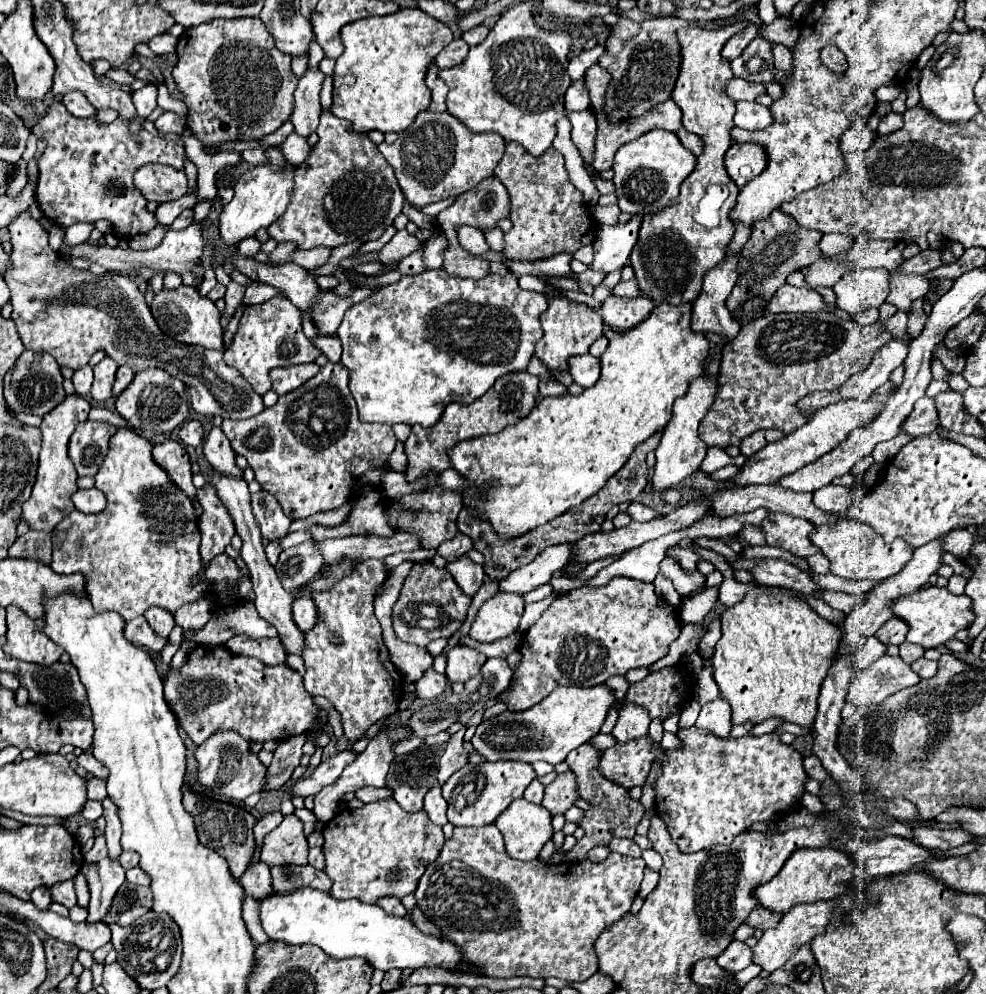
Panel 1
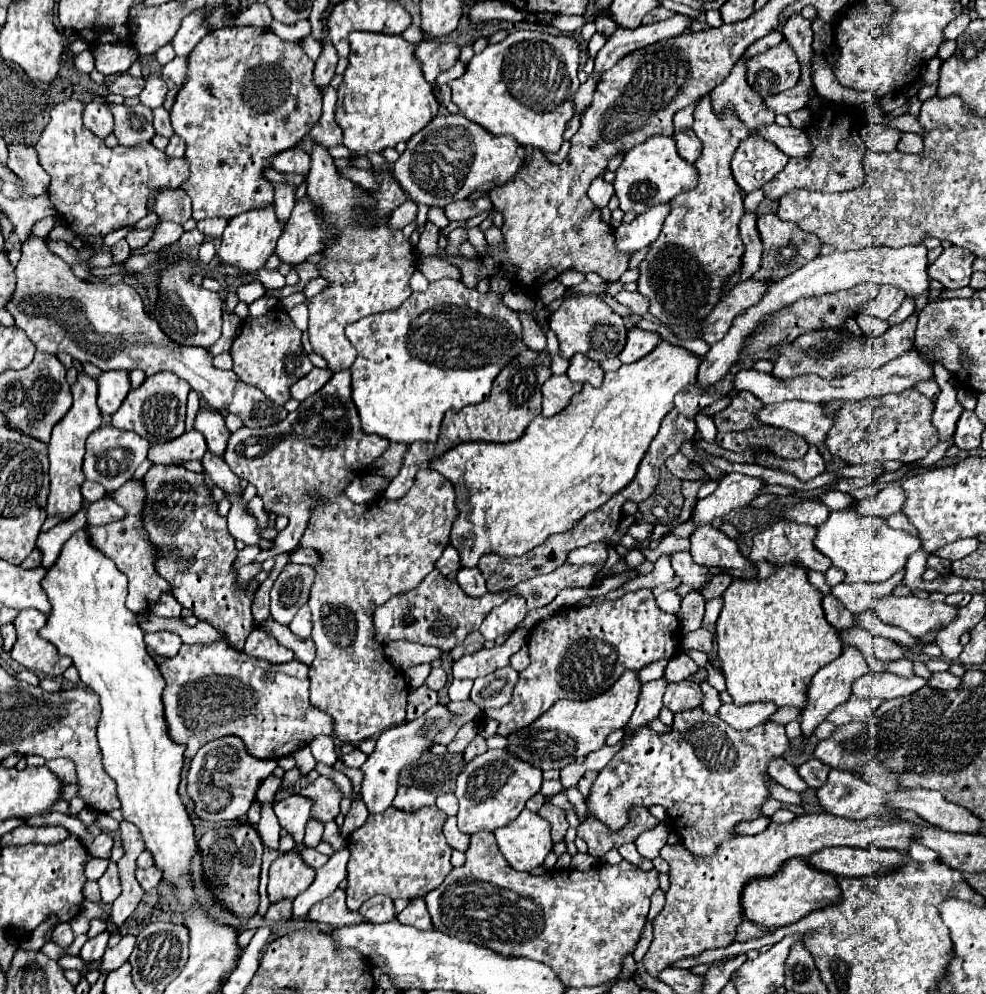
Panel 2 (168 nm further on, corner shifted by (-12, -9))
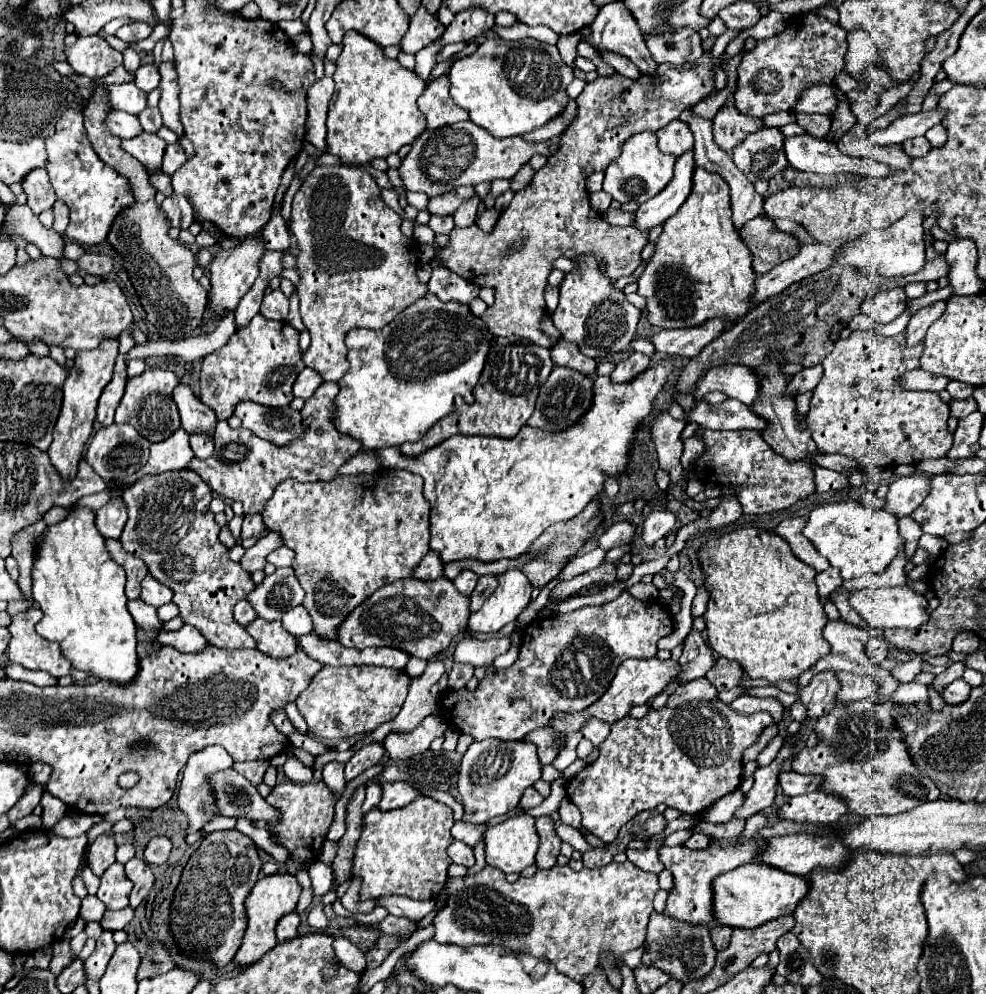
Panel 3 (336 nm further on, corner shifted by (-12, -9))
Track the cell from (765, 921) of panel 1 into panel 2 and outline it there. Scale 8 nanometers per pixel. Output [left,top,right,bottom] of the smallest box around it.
[735,921,771,941]

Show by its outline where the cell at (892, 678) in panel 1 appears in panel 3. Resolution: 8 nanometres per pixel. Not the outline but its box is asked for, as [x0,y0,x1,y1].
[835,671,879,701]

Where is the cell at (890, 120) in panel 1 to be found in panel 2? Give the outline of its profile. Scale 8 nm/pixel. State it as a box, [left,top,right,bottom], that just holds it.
[897,133,923,153]

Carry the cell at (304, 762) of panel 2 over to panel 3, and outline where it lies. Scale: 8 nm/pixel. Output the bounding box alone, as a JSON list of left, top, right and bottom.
[283,753,313,783]

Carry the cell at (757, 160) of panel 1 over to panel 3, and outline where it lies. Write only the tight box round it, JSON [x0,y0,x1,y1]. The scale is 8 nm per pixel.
[733,129,787,183]

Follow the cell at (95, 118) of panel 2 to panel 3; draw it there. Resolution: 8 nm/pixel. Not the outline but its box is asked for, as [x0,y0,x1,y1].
[107,111,143,139]

